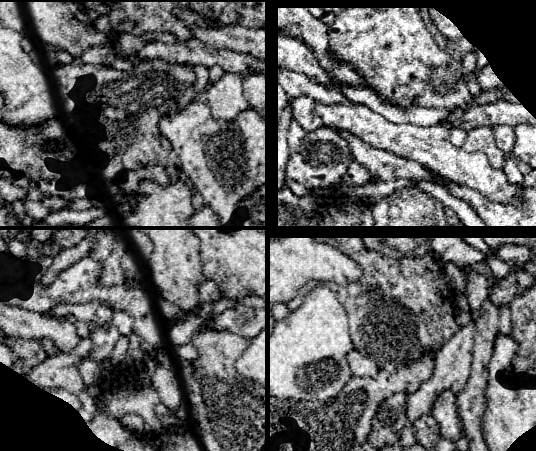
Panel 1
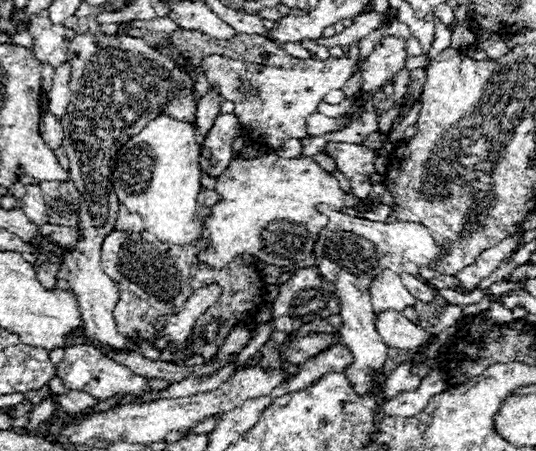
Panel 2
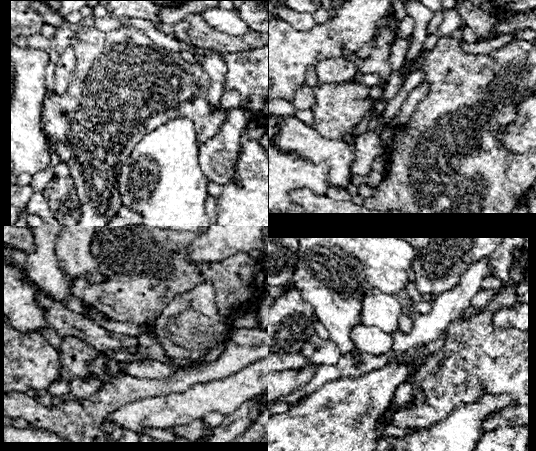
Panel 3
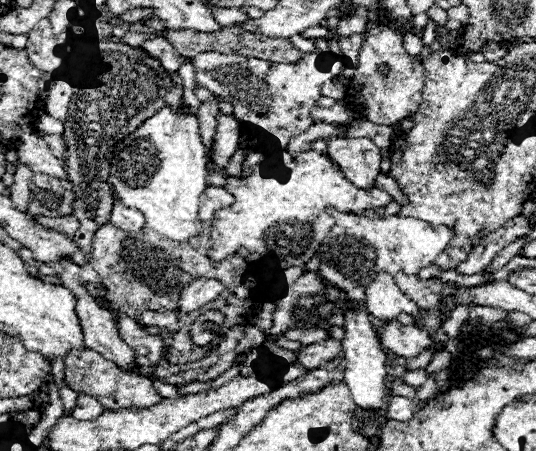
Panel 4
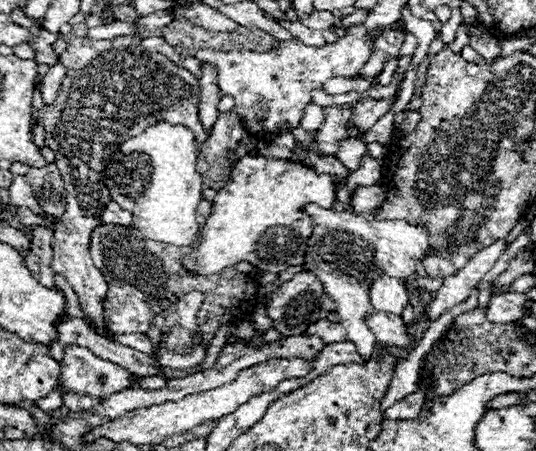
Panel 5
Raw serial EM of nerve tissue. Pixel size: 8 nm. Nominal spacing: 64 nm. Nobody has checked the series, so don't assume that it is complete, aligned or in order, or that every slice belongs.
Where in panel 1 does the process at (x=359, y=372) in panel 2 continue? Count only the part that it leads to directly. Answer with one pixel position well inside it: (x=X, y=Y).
(x=228, y=160)

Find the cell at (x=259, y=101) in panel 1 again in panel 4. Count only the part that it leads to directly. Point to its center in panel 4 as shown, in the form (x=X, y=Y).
(x=407, y=343)

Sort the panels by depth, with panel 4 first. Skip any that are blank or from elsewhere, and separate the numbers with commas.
4, 2, 5, 3, 1

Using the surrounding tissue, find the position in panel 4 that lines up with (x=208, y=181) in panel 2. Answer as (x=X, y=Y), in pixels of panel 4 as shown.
(x=214, y=182)

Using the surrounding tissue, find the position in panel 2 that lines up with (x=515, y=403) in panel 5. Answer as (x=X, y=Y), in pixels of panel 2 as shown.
(x=529, y=393)

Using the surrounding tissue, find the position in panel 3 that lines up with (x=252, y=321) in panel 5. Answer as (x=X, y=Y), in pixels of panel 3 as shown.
(x=262, y=312)

